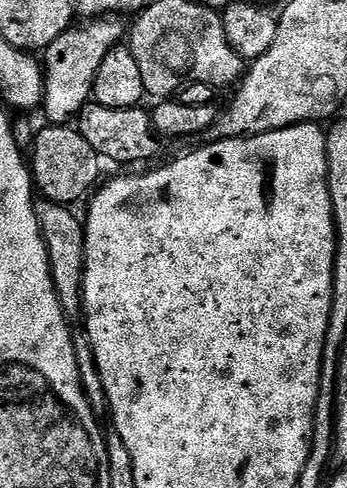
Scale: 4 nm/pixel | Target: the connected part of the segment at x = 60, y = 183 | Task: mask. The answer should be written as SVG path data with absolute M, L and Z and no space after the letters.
M45 124L43 128L41 133L39 130L35 134L30 146L30 152L32 152L30 168L35 192L43 200L69 207L75 206L75 201L83 202L97 188L101 180L102 158L98 155L98 151L94 151L94 147L90 147L90 143L86 143L79 128L72 125L50 124Z

